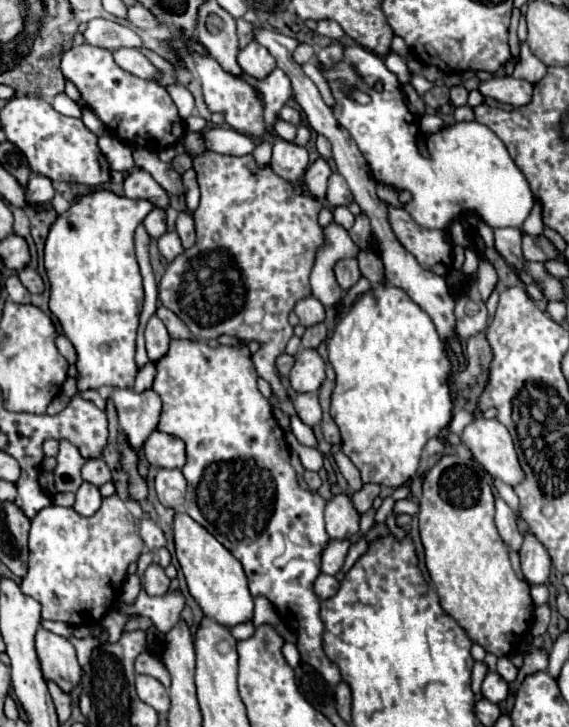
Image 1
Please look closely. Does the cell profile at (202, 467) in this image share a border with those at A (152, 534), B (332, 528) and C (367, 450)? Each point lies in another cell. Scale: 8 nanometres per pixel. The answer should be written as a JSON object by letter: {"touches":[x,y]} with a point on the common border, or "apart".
{"A":"apart","B":{"touches":[324,522]},"C":"apart"}

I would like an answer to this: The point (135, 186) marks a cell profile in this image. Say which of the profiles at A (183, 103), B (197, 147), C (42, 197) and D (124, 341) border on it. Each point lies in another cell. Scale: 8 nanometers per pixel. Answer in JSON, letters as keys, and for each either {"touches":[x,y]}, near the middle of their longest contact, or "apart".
{"A":"apart","B":"apart","C":"apart","D":{"touches":[140,199]}}

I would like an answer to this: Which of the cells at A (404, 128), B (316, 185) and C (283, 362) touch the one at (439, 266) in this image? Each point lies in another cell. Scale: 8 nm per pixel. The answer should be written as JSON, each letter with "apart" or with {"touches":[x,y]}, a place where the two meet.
{"A":{"touches":[418,224]},"B":"apart","C":"apart"}

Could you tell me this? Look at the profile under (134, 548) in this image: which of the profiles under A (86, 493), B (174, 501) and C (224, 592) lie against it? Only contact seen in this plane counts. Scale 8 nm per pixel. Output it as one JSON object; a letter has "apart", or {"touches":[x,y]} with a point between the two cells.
{"A":{"touches":[87,516]},"B":"apart","C":"apart"}

